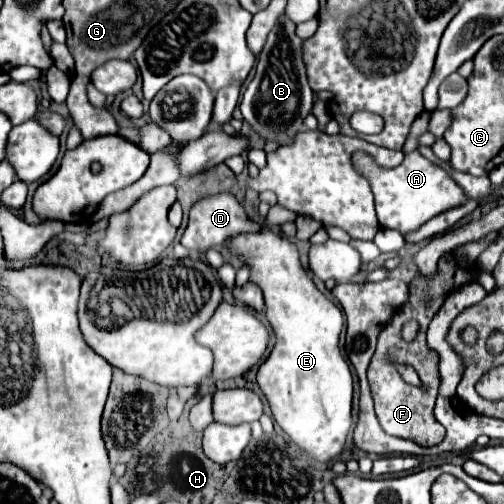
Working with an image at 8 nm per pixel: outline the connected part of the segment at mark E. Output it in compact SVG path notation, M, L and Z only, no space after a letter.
M270 231L244 233L228 241L228 247L232 253L240 255L246 265L250 265L252 269L250 281L260 285L260 289L264 291L266 317L276 335L276 345L270 357L258 369L258 385L270 403L276 423L286 435L290 435L290 441L312 459L320 463L328 463L344 451L346 435L352 429L354 381L350 367L340 355L340 347L338 347L344 317L340 309L328 297L324 297L314 285L314 281L306 275L298 259L298 249L286 237L278 237Z

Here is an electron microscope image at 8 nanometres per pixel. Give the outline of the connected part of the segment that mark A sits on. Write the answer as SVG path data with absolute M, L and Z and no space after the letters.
M418 151L404 155L404 161L394 169L378 169L376 163L372 161L372 157L368 157L366 153L356 153L352 157L352 161L354 161L356 169L368 177L368 181L372 185L380 225L388 227L388 229L398 229L402 235L416 231L432 217L440 215L442 211L448 211L464 201L462 189L450 179L450 175L444 169L440 169L438 165L424 159Z

